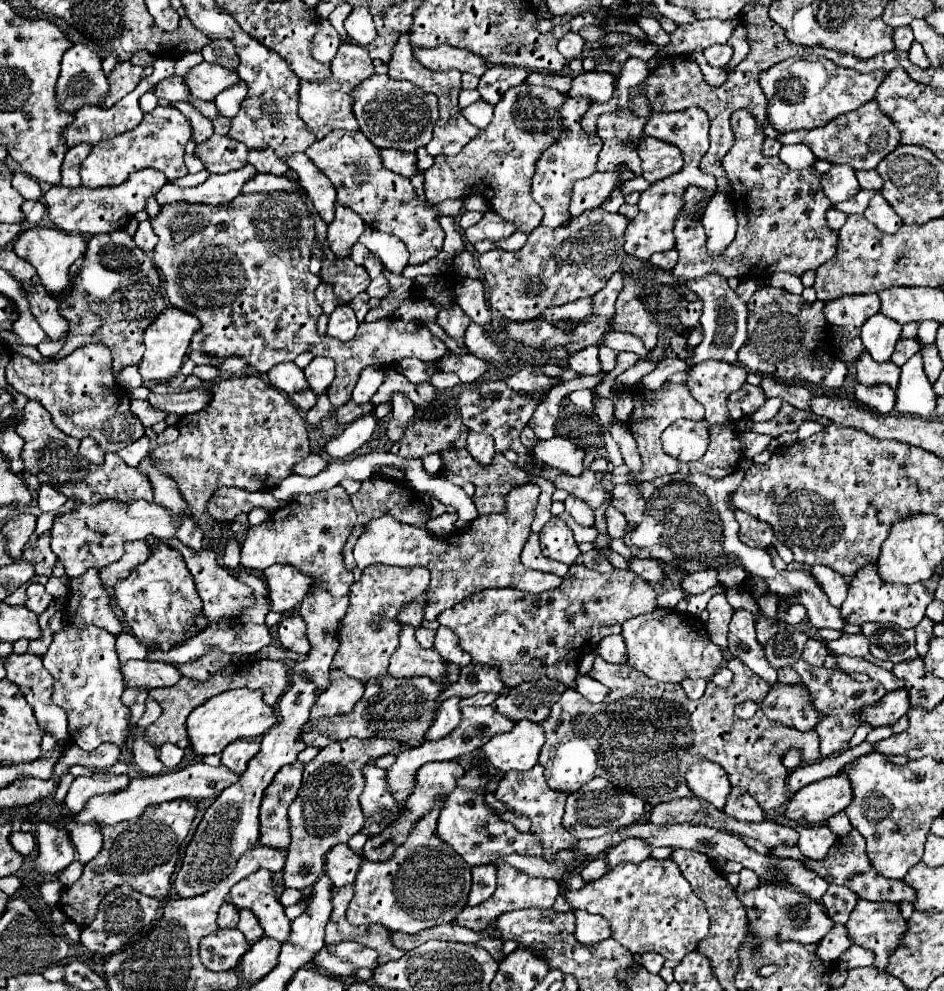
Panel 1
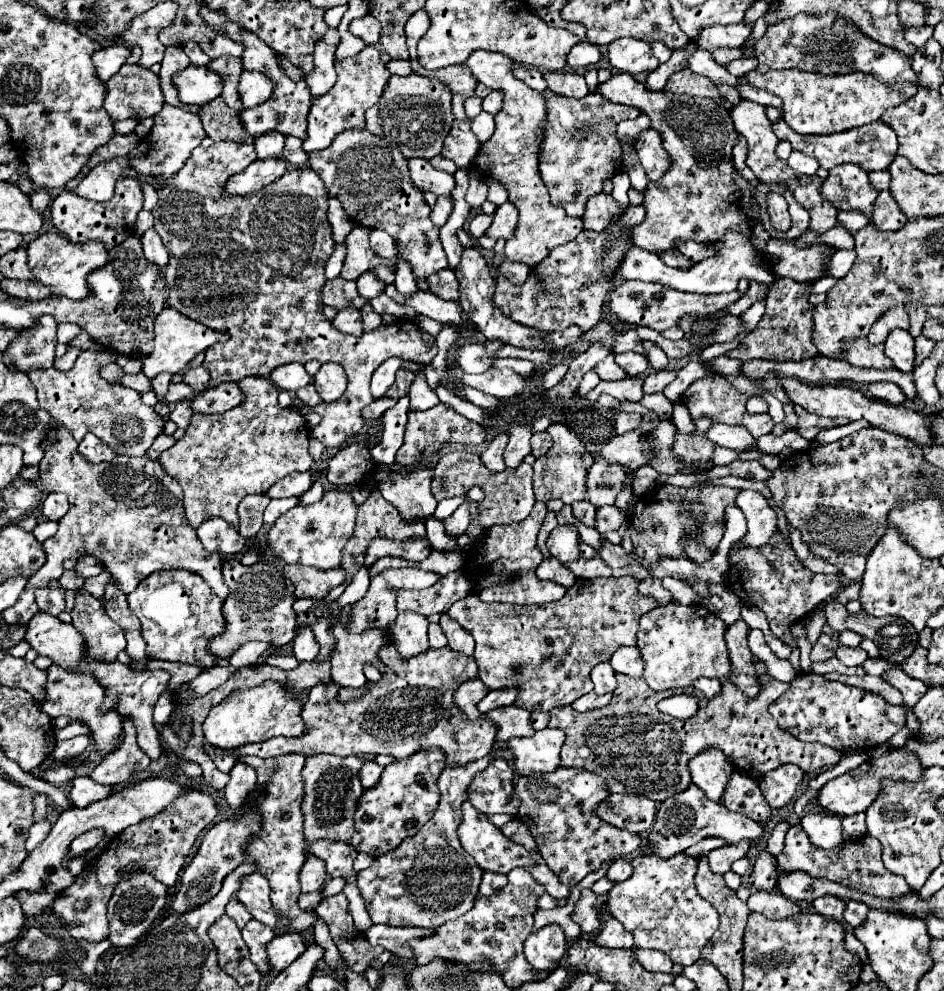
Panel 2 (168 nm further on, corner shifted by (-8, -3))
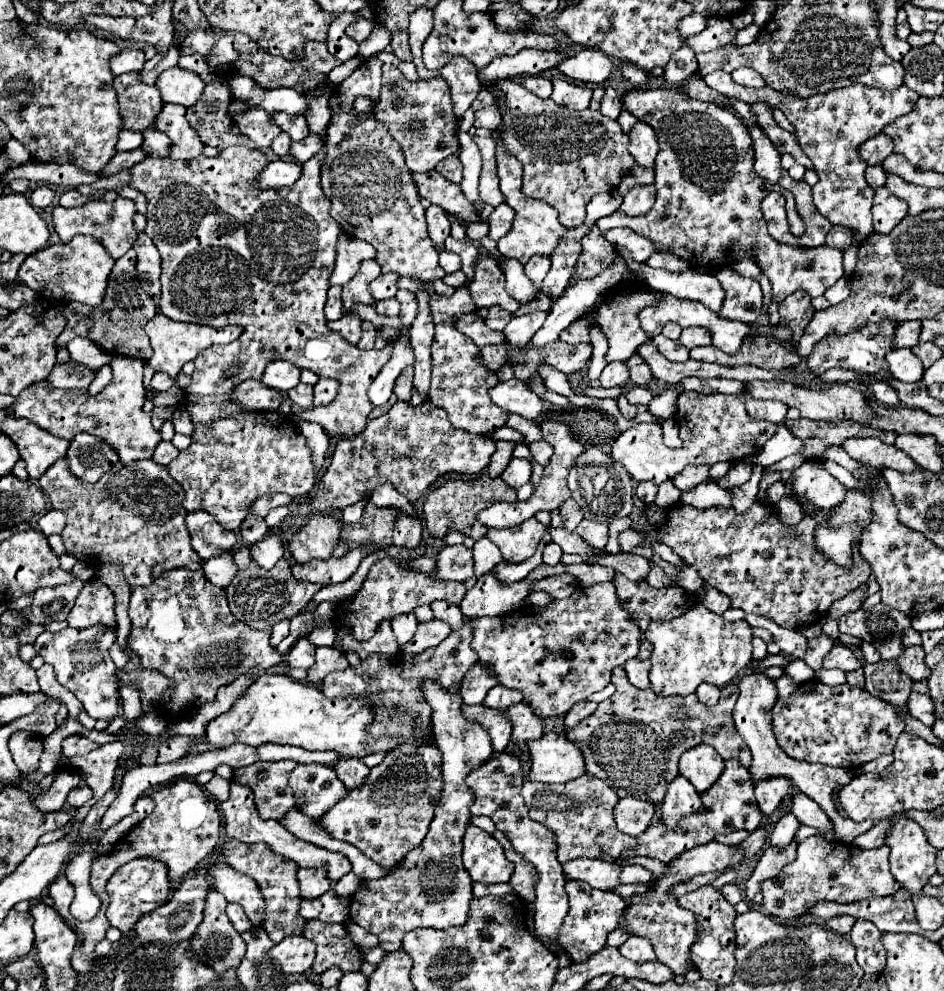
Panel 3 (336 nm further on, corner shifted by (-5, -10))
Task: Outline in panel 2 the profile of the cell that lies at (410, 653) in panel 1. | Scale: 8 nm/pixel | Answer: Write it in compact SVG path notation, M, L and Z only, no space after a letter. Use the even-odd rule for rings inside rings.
M414 612L398 614L392 626L392 644L396 646L402 658L412 658L418 652L424 652L430 648L426 630L428 630L426 616L420 616Z

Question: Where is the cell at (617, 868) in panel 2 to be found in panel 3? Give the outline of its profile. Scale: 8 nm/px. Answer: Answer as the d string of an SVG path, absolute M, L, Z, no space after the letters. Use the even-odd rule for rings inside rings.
M627 865L621 869L621 875L619 875L621 883L649 883L651 877L653 873L639 865Z

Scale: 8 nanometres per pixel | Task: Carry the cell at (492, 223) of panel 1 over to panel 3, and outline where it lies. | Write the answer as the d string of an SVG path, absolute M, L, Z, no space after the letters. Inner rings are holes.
M507 203L497 205L495 211L487 219L487 223L489 223L489 235L487 237L493 241L499 241L503 235L509 233L513 219L515 219L515 211Z

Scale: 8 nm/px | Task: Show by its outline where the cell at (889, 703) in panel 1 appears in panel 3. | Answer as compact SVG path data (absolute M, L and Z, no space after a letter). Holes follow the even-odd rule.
M817 679L801 683L793 695L777 699L771 713L777 743L789 757L845 769L859 767L883 753L891 753L905 727L895 707L873 697L867 689L849 687L847 683L841 687L825 687L817 683Z

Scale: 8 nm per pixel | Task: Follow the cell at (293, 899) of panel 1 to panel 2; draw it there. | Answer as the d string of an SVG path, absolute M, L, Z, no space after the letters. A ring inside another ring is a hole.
M312 892L312 894L302 894L302 896L298 898L298 904L300 904L300 908L304 908L304 910L314 910L316 904L320 904L320 900L324 900L322 892Z

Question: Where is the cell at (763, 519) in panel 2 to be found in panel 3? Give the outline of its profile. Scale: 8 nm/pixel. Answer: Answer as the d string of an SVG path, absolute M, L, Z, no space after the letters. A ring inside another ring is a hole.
M743 485L743 487L731 489L733 491L733 507L737 513L745 513L751 507L751 503L755 501L755 491L749 487L753 487L753 485Z

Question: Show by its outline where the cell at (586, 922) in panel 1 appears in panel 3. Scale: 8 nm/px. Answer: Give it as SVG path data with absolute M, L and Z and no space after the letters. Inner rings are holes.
M631 935L623 945L617 947L619 953L635 963L643 963L643 961L655 961L655 955L653 955L653 947L647 939L641 939L641 937L635 937Z

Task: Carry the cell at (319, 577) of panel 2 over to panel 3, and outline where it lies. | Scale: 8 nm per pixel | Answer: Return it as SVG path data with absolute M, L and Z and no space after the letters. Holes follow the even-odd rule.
M349 551L349 555L343 555L341 559L331 557L325 561L313 561L309 565L293 565L291 573L297 581L309 581L327 587L347 581L367 555L367 551Z

